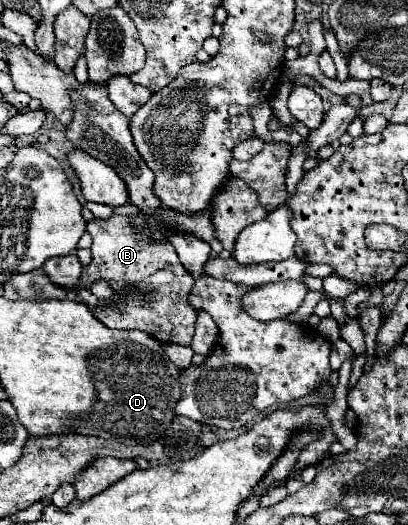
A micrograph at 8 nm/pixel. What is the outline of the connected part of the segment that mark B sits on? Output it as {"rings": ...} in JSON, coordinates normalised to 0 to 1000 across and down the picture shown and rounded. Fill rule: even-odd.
{"rings":[[[353,408],[225,419],[211,427],[211,442],[225,450],[225,499],[201,514],[196,549],[221,552],[235,533],[255,533],[279,552],[279,568],[235,579],[225,598],[265,625],[348,629],[397,655],[466,659],[480,590],[461,579],[456,564],[475,545],[475,530],[436,499],[422,465],[373,453]]]}

